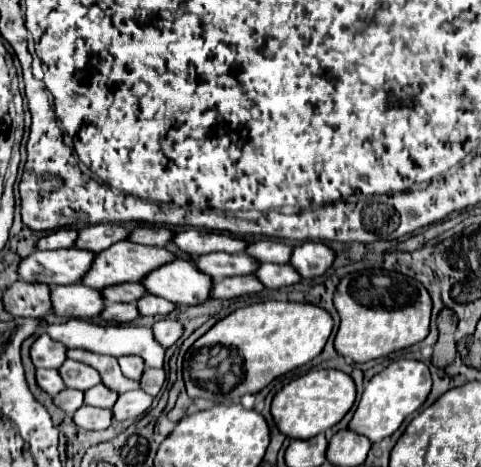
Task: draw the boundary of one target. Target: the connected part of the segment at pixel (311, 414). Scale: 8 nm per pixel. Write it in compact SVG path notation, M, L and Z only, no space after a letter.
M321 369L321 371L309 371L307 375L287 383L273 399L271 415L279 427L281 433L285 433L291 439L309 439L319 433L325 433L329 427L337 425L353 407L355 403L355 381L335 369Z

